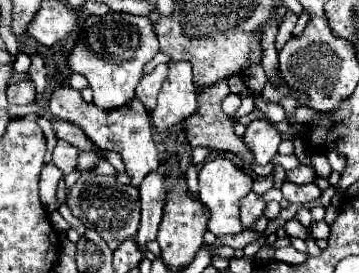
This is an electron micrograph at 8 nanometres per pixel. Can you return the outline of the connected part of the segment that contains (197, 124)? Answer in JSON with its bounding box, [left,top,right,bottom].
[183,79,251,163]

